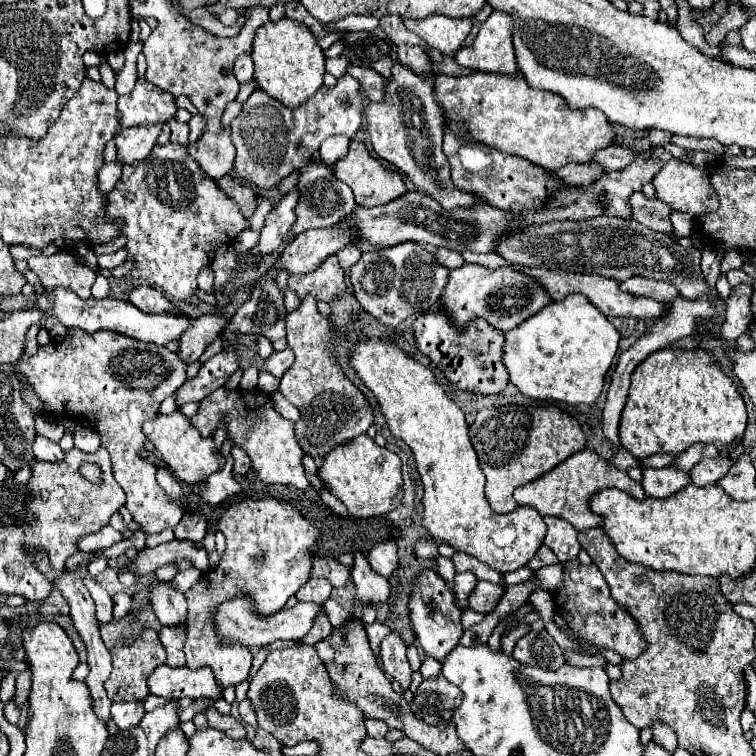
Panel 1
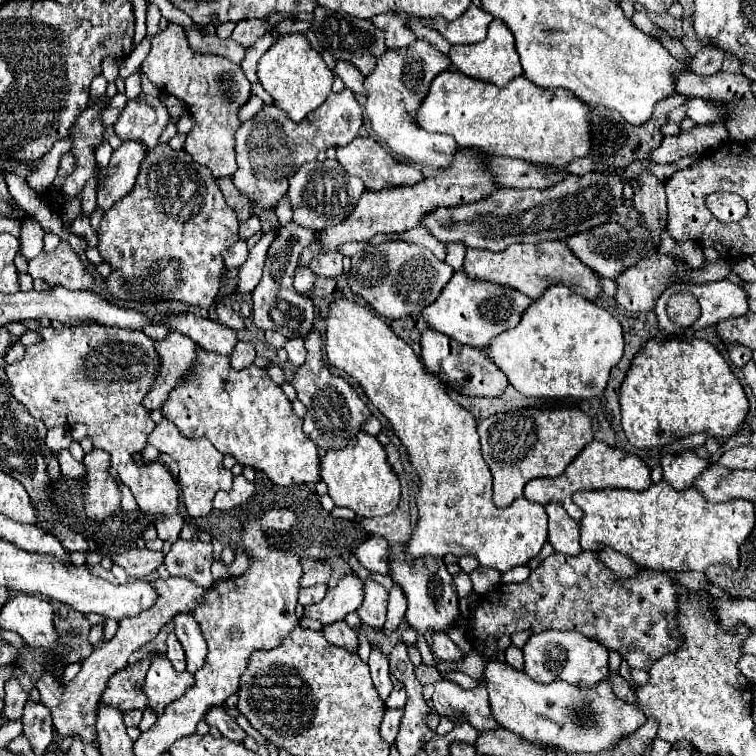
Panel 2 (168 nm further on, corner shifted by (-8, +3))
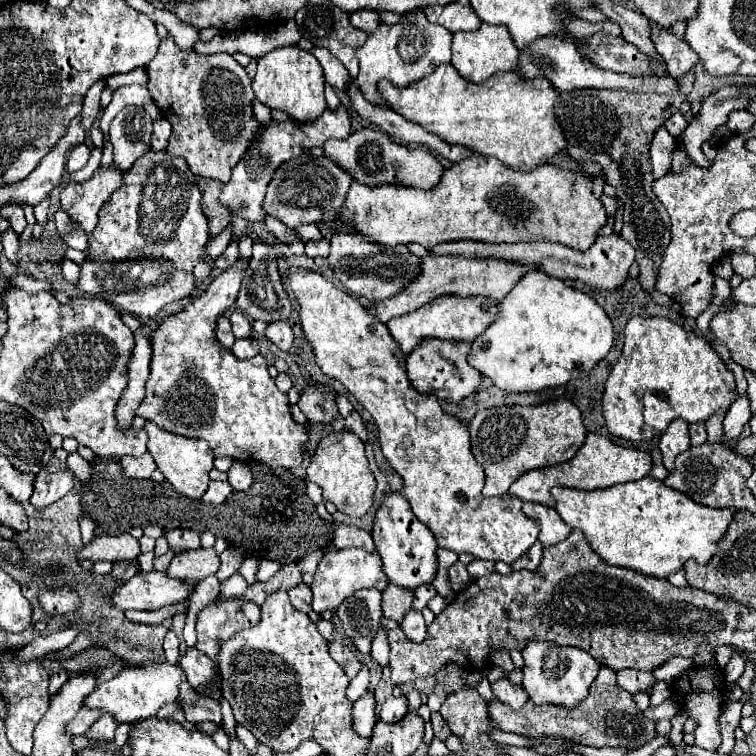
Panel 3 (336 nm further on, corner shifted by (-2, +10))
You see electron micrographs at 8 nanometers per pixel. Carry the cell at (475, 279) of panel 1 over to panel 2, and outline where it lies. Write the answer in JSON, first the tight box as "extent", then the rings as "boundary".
{"extent":[420,271,530,349],"boundary":[[[456,271],[446,289],[442,289],[440,297],[420,311],[430,329],[440,331],[462,345],[482,349],[490,337],[512,329],[518,325],[522,317],[522,309],[530,303],[530,297],[518,293],[516,289],[506,289],[500,285],[486,285],[484,281],[470,281],[470,277],[462,277],[462,271]]]}

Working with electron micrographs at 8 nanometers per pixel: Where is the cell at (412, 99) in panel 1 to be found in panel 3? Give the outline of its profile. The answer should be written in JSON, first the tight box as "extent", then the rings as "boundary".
{"extent":[354,10,452,104],"boundary":[[[422,10],[404,14],[404,20],[400,24],[380,24],[378,30],[370,34],[366,44],[356,52],[360,60],[360,74],[354,82],[368,102],[384,104],[384,98],[380,98],[378,92],[378,82],[382,78],[390,80],[392,84],[410,84],[416,78],[428,76],[436,66],[450,62],[450,40],[452,34],[444,26],[432,24]]]}

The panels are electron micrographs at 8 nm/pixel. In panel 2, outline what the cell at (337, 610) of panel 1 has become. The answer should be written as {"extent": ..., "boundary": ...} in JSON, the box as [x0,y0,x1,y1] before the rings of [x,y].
{"extent":[356,579,388,631],"boundary":[[[372,579],[364,583],[364,603],[356,609],[364,627],[374,627],[376,631],[382,629],[386,621],[386,605],[388,605],[388,591]]]}

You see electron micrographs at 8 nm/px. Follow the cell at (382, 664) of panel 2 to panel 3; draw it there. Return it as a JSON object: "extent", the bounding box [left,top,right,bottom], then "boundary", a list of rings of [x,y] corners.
{"extent":[354,692,376,736],"boundary":[[[366,692],[360,700],[354,702],[354,730],[362,736],[370,736],[376,724],[376,698],[372,692]]]}

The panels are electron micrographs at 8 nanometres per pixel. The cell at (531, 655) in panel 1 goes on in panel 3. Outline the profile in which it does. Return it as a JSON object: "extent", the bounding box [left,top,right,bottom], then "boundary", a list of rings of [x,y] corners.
{"extent":[522,640,598,708],"boundary":[[[532,640],[526,642],[522,658],[524,658],[522,686],[534,704],[562,704],[574,708],[588,696],[588,688],[598,674],[598,662],[588,652],[574,646],[556,646],[554,642]]]}

